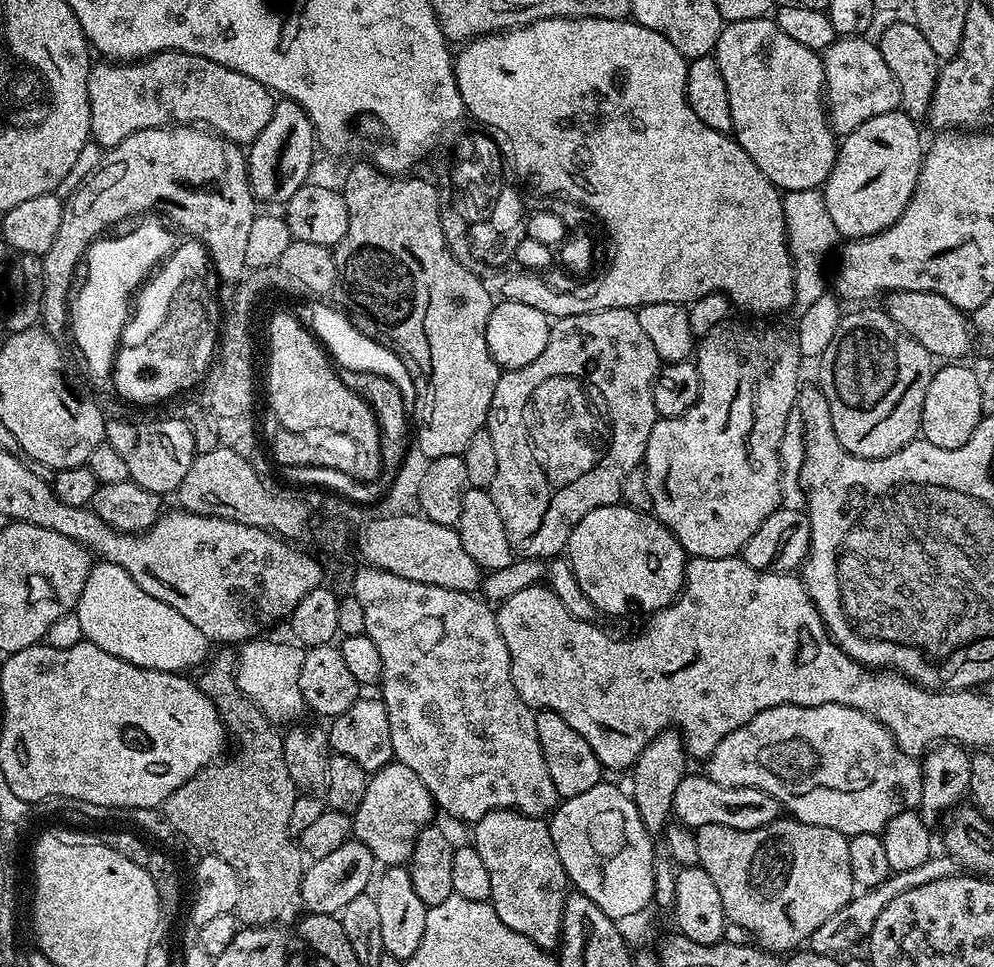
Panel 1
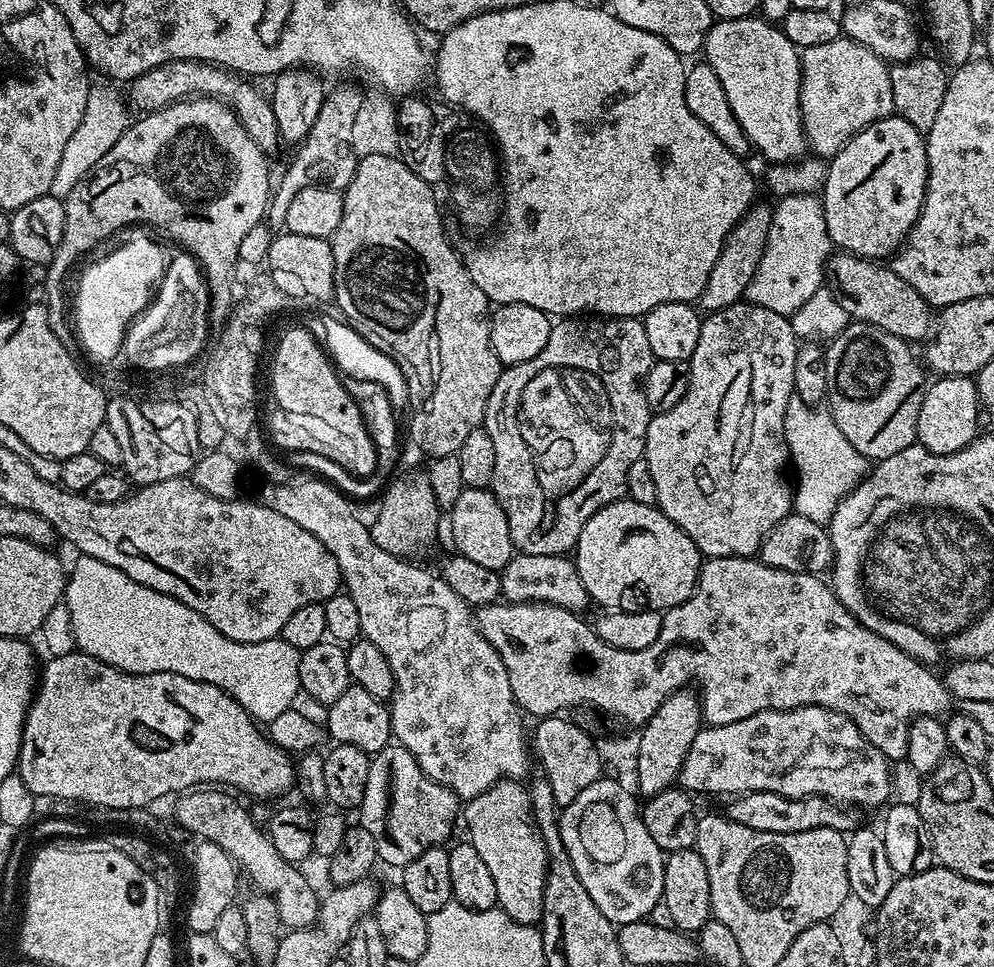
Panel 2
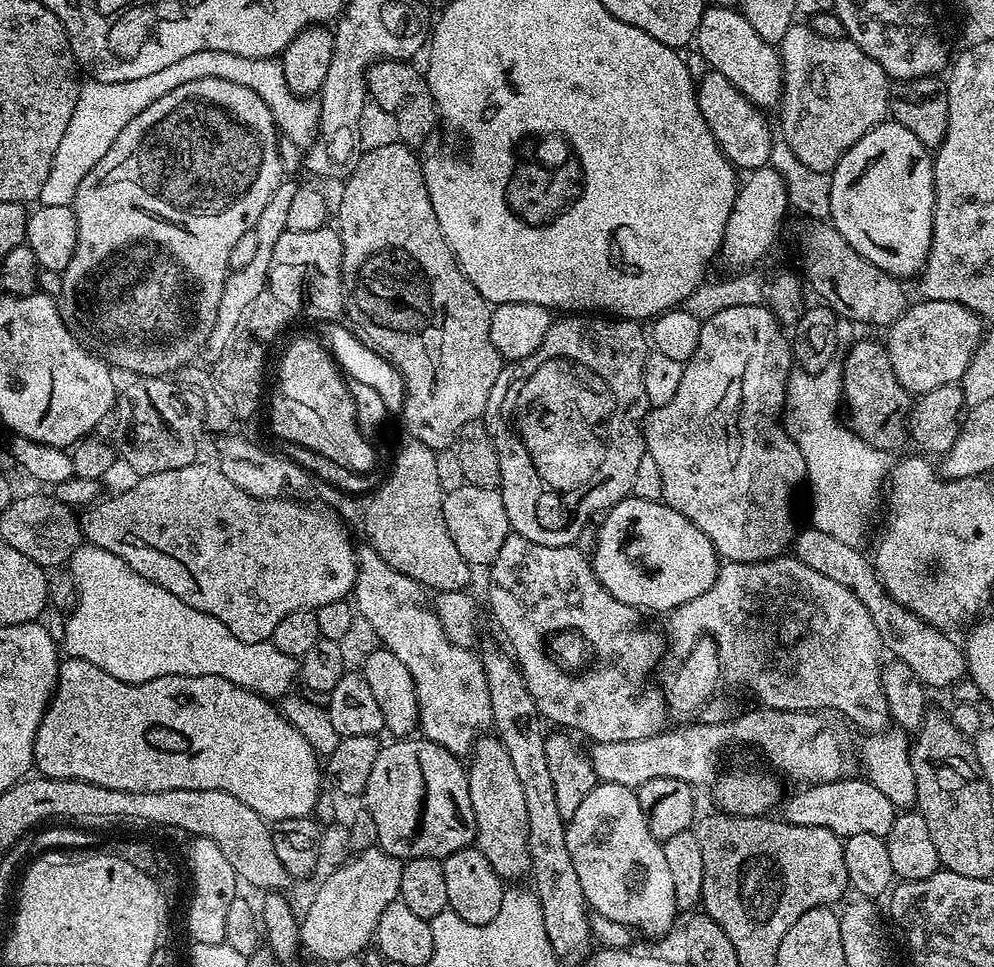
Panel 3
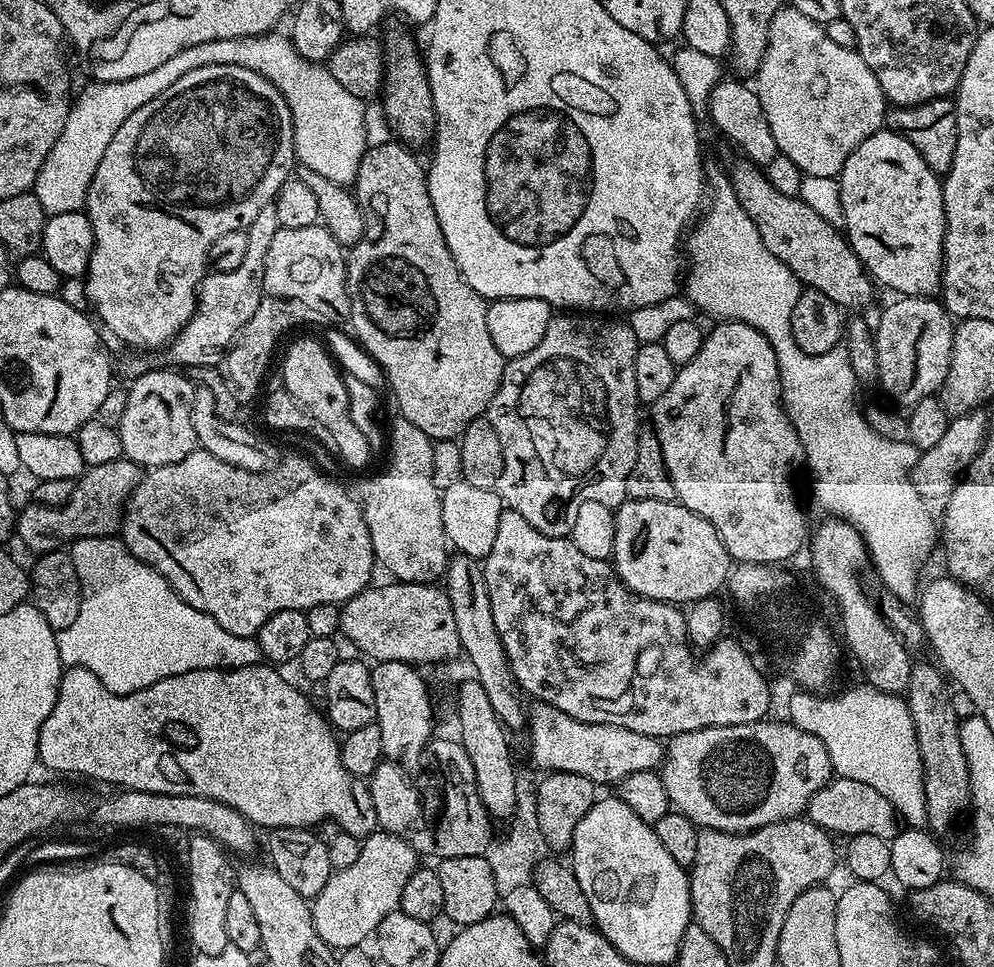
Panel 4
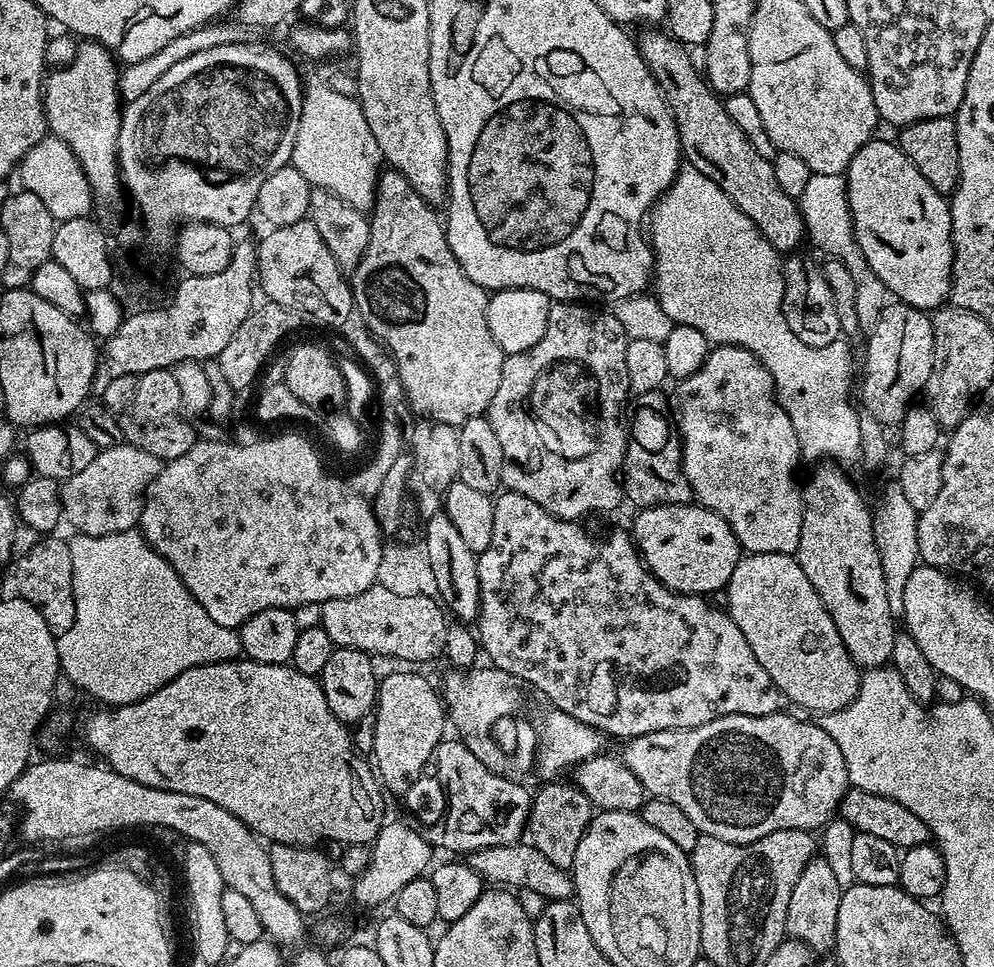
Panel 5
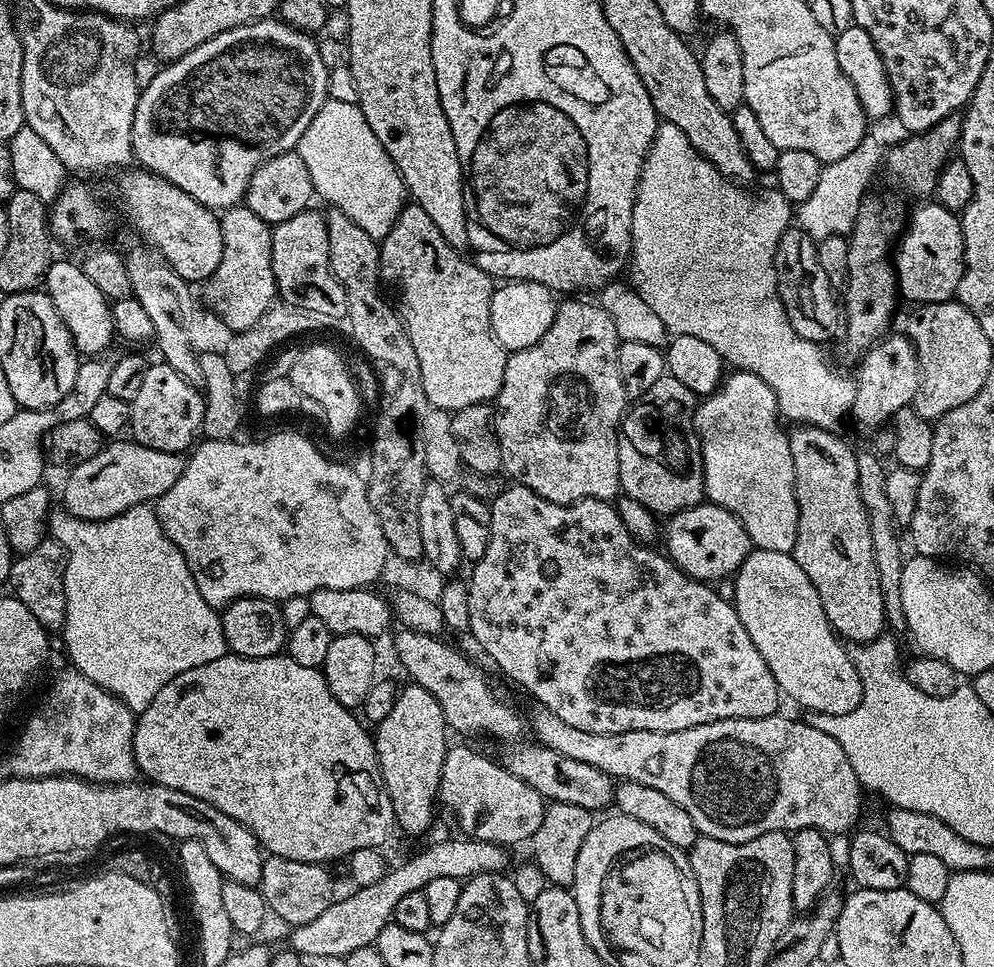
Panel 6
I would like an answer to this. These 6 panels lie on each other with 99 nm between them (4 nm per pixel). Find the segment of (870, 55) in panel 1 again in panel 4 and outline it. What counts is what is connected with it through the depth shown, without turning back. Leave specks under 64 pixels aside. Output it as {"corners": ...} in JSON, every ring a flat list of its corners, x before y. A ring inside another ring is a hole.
{"corners":[[791,6,778,9,770,22,768,45,764,51,760,68,756,71,754,87,758,94,758,102,762,102,762,110,766,114,766,122,770,122,770,134,774,134,774,142,778,142,780,155,790,158,790,162,794,162,794,166,798,166,805,176,839,177,842,166,846,166,846,158,850,158,850,154,854,154,854,150,858,150,858,146,862,146,862,142,866,142,866,138,870,138,874,133,884,128,886,101,882,94,882,86,878,86,878,78,874,78,874,70,870,70,870,66,866,66,866,62,855,48,838,46,838,42,832,41,830,34,826,34,824,25,806,18,806,14,802,14,797,8]]}

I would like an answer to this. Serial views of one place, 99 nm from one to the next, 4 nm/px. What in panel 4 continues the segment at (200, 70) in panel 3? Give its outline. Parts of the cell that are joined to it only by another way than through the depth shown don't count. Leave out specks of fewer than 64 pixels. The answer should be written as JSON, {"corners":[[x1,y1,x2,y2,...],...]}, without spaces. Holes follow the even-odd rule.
{"corners":[[280,30,265,32,263,36,243,36,242,38,218,38,214,42,198,42,198,46,186,46,186,50,178,50,174,58,162,62,162,66,150,70,146,74,138,74,138,78,126,78,118,82,88,82,84,88,84,93,80,97,75,97,74,103,69,107,66,126,62,134,58,136,57,142,51,147,49,154,43,160,39,168,38,176,33,184,32,191,41,202,47,215,78,212,84,208,86,194,90,182,94,178,94,170,98,170,98,162,102,162,102,154,106,154,106,146,118,134,118,126,134,114,134,110,142,110,150,98,158,98,162,90,169,86,174,86,182,74,190,74,190,70,198,70,198,66,226,66,227,64,237,64,246,66,258,74,262,74,270,83,286,98,286,106,290,108,292,115,292,129,294,138,292,147,296,149,296,160,303,167,314,170,314,174,322,174,322,178,330,178,330,182,351,185,358,174,358,166,362,162,364,153,369,147,368,128,364,125,365,101,358,99,346,86,338,83,338,78,328,72,323,63,307,60,294,50,291,39,284,36]]}

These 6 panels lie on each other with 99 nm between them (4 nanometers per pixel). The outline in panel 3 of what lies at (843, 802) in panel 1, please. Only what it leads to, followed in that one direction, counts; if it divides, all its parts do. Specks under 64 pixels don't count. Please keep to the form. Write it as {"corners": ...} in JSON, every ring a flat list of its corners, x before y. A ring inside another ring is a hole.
{"corners":[[752,706,749,712,733,715,721,724,697,722,681,732,665,730,650,738,593,743,590,755,597,781,633,790,642,782,650,782,650,778,678,778,693,786,704,784,712,775,717,775,716,759,720,751,731,744,749,744,757,748,781,777,789,776,808,784,851,777,855,773,852,771,858,768,857,757,853,749,852,752,848,749,843,730,823,718,828,719,816,712,783,712,777,708]]}

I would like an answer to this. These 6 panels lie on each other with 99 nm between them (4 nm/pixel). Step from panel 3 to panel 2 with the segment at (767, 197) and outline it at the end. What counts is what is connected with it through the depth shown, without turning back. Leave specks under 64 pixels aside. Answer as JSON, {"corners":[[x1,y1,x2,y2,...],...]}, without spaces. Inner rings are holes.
{"corners":[[753,203,747,214,738,221,728,235,728,242,722,246,722,254,718,258,714,270,710,270,710,278,698,301,699,307,705,313,717,312,723,308,739,305,745,299,758,262,768,244,768,235,772,226,772,208,760,203]]}

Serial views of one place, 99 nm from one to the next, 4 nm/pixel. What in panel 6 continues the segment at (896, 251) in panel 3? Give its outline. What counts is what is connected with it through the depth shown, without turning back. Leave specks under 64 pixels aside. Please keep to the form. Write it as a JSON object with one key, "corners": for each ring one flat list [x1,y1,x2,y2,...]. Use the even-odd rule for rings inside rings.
{"corners":[[929,202,929,204,924,204,921,208,916,208,912,212,912,217,909,220,906,220,906,227,903,229,902,235,898,240,898,247,894,252,894,267,896,270,896,278,898,281,898,292,901,297,904,296,908,300,913,300,913,305,919,306,922,304,937,304,943,300,951,300,956,295,958,286,960,285,960,279,964,273,964,231,960,225,961,217,955,212,946,210,941,204,935,202]]}

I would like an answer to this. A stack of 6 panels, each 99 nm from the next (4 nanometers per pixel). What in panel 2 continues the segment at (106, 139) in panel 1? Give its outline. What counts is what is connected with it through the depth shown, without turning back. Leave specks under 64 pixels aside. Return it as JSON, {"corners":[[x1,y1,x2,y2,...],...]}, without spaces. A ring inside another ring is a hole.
{"corners":[[171,60,162,66,152,68,146,74,137,76,131,81,127,99,133,109,141,108,141,113,147,114,156,111,157,108,165,108,168,104,174,104,177,100,195,98,197,96,210,96,224,101,236,117,242,122,246,134,254,138,254,142,265,154,272,154,276,147,281,147,282,141,278,122,274,118,272,101,255,88,255,83,233,74,210,62,198,60]]}

